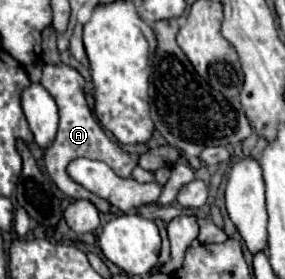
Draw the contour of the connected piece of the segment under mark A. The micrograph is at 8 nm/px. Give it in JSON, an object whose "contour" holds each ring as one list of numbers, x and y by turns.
{"contour":[[46,64,42,68,42,82,40,82,48,92,50,96,56,100,58,104,58,112,60,112,60,124,58,124,58,134,56,134,56,140,52,142,52,146,48,146,44,150,44,162,46,162,46,170,50,174,50,178,56,182,56,186,68,194,70,198,74,200,90,200,98,212,102,214,110,214,110,204,98,196,94,196,92,192,88,192,86,188,74,184,74,180,70,180,70,176,66,176,66,164,70,160,74,160,74,156,84,156,84,158,92,158,92,160,102,160,106,162,118,176,122,178,128,178,132,168,136,166,138,162,138,156,134,154,128,154,124,152,116,142,112,142,106,132,102,130,102,126,98,124,98,120,92,116,90,108,88,108,88,102,84,98,84,78,70,66,66,64,58,64,58,66,52,66,52,64]]}

